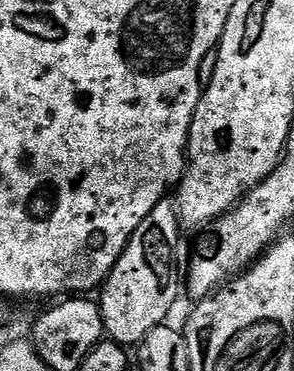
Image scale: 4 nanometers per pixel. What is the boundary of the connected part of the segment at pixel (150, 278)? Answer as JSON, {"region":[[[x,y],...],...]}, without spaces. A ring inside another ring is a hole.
{"region":[[[163,200],[140,220],[140,228],[132,232],[120,260],[110,269],[110,275],[100,287],[100,305],[102,307],[102,329],[105,337],[112,342],[119,342],[127,348],[137,348],[158,326],[167,321],[170,309],[178,302],[178,274],[174,271],[174,261],[178,258],[178,230],[180,219],[178,208],[173,201]]]}

